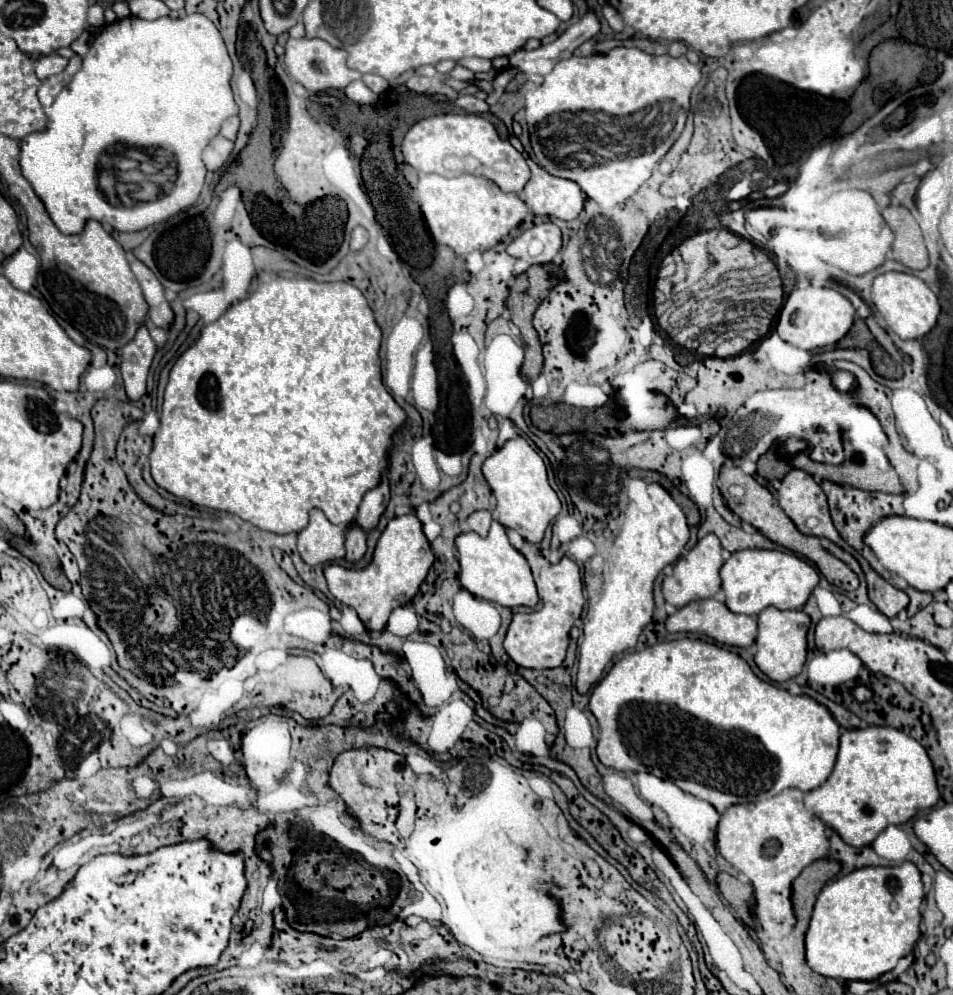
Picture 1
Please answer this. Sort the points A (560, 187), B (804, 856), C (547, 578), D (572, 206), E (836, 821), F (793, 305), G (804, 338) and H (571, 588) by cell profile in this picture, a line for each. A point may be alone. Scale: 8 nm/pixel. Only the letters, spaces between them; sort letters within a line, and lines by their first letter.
A D
B
C H
E
F G

